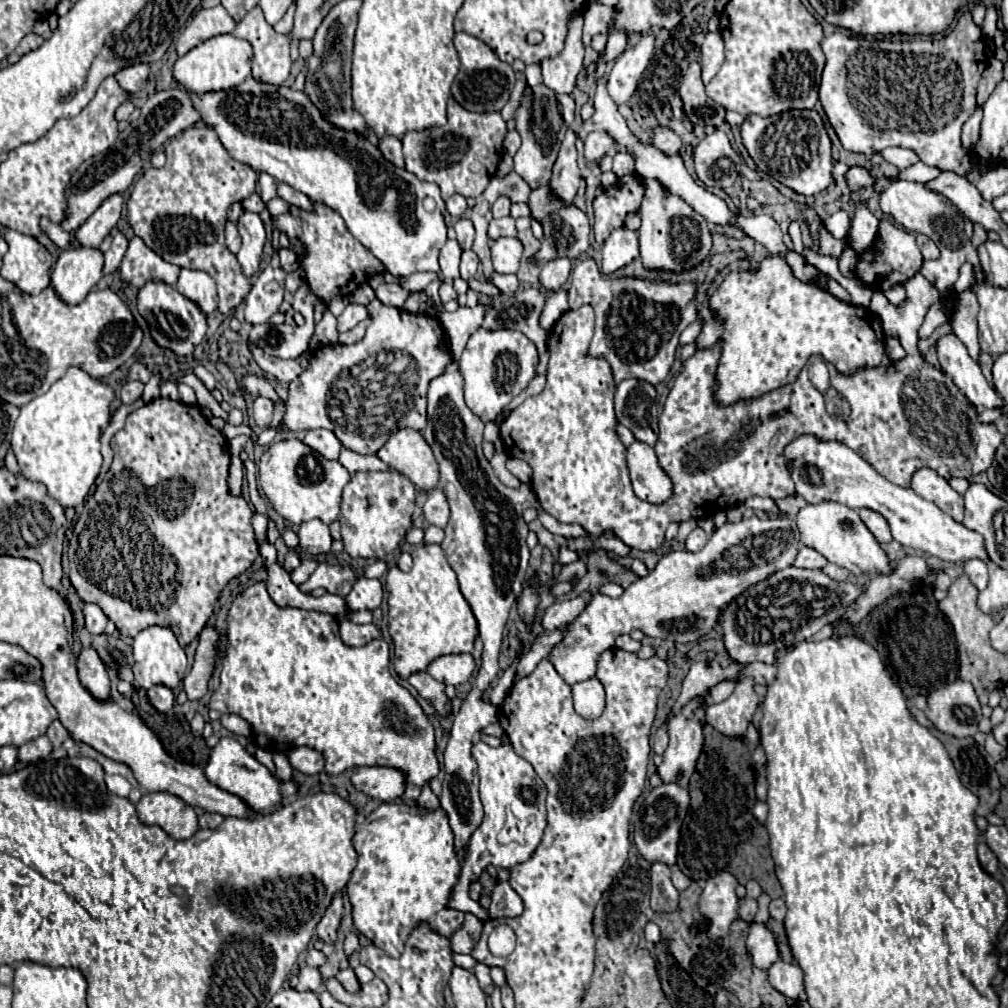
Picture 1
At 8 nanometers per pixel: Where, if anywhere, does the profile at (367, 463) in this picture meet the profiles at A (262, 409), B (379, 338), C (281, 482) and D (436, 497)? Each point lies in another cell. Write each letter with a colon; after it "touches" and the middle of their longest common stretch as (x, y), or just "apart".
A: apart
B: touches (358, 452)
C: touches (344, 467)
D: apart

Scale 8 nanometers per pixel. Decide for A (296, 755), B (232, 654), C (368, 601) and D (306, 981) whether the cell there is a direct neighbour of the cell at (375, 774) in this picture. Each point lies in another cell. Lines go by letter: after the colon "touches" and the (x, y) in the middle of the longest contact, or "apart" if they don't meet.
A: apart
B: touches (392, 768)
C: apart
D: apart

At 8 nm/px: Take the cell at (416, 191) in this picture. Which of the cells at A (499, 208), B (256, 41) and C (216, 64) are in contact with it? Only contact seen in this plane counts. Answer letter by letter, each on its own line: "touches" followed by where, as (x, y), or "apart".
A: apart
B: touches (267, 82)
C: touches (221, 90)

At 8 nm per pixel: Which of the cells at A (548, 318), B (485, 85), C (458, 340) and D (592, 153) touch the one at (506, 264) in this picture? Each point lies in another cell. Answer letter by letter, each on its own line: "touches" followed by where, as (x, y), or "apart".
A: apart
B: apart
C: apart
D: apart

